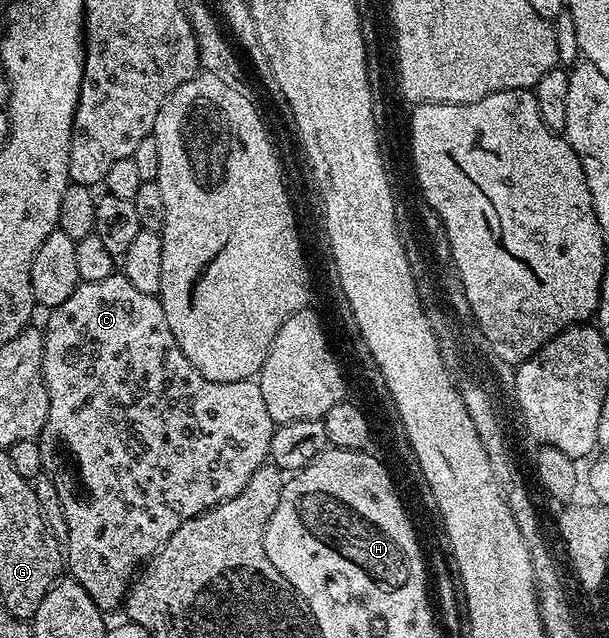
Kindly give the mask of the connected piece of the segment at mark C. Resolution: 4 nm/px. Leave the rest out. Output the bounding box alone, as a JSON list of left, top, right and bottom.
[37,274,276,610]

